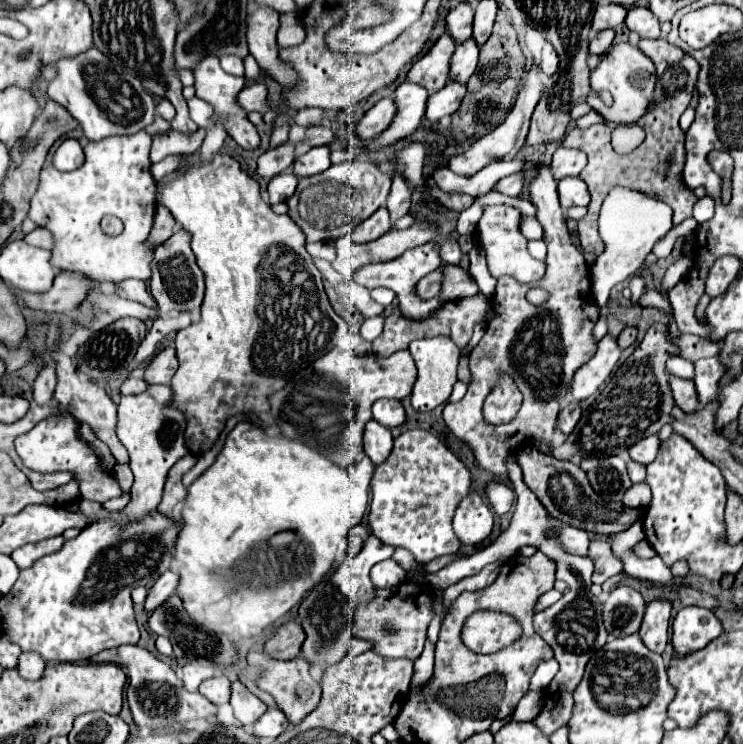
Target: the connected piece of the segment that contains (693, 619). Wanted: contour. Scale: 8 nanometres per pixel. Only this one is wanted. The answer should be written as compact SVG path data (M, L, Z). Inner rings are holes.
M696 605L680 609L672 621L672 645L680 655L706 647L722 633L722 621L710 609Z

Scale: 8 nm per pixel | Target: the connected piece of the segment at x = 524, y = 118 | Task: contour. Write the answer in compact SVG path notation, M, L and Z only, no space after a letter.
M534 65L532 71L530 71L528 77L526 77L524 87L522 87L520 93L518 93L518 99L516 99L512 111L510 111L508 117L506 117L506 121L504 121L500 127L496 127L492 133L484 135L484 137L478 139L476 143L472 143L468 151L452 157L452 159L448 161L448 169L454 171L456 175L474 175L474 173L478 173L482 167L486 167L490 161L498 161L498 159L510 161L510 159L514 159L516 153L518 153L518 151L522 149L522 145L524 145L524 139L526 139L526 135L528 135L530 117L532 117L532 111L534 111L538 99L540 99L540 79L538 79L538 67Z

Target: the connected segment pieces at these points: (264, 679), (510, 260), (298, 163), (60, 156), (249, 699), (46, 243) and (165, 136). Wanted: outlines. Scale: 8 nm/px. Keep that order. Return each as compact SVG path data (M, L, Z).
M250 651L248 663L262 669L258 687L276 699L276 705L288 717L290 727L298 725L306 715L310 715L320 705L320 699L322 699L320 683L310 675L310 663L302 655L296 659L290 659L290 661L278 661L278 659L272 659L264 651Z
M488 205L484 207L484 213L476 225L478 237L480 237L480 247L486 253L486 261L488 261L488 271L492 277L500 277L500 275L512 275L518 283L534 283L540 281L546 273L546 265L544 261L534 259L528 253L528 239L520 233L520 221L522 221L522 213L512 207L512 205Z
M312 147L304 155L296 157L294 161L294 173L298 177L310 177L316 173L322 173L330 167L330 149L328 147Z
M64 139L54 153L54 167L58 171L74 171L84 163L84 151L80 141Z
M240 681L232 683L230 705L234 707L234 717L242 725L252 725L266 711L266 705L256 695L252 695Z
M36 227L32 233L28 233L24 237L24 241L30 243L30 245L36 245L36 247L44 247L44 249L52 249L54 247L52 233L46 231L46 229L42 229L42 227Z
M198 129L196 133L180 133L180 131L166 131L158 133L152 137L152 151L150 151L150 161L160 163L168 155L186 155L186 153L196 153L206 137L206 129Z

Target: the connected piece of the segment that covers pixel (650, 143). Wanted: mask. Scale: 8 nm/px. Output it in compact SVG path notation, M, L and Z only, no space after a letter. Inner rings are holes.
M640 39L638 49L642 49L644 55L648 55L658 73L656 81L656 91L654 91L654 101L656 109L648 113L648 117L642 117L638 125L644 129L646 139L638 149L634 149L630 155L618 155L614 147L610 145L610 125L606 123L596 123L590 125L588 129L572 129L562 145L564 147L576 147L582 149L588 155L588 165L582 169L582 181L588 185L588 191L592 195L588 213L578 221L578 235L580 235L580 245L584 253L602 253L604 245L600 241L598 232L598 221L600 205L602 199L608 195L610 189L614 187L628 187L636 191L644 191L652 197L662 197L668 199L668 205L674 209L674 221L676 225L682 223L684 219L692 217L692 207L696 203L696 197L688 187L682 187L682 165L684 165L684 133L678 127L680 115L686 111L692 99L692 91L696 87L698 79L698 63L680 47L668 43L666 39Z

